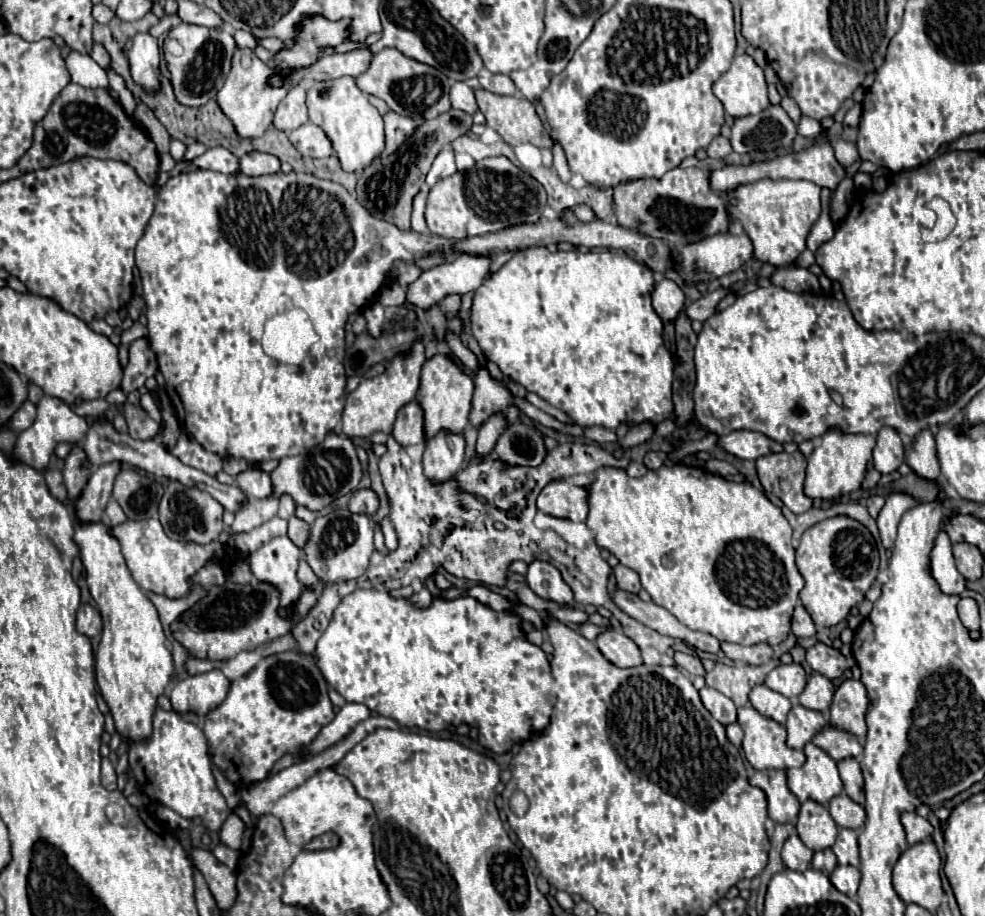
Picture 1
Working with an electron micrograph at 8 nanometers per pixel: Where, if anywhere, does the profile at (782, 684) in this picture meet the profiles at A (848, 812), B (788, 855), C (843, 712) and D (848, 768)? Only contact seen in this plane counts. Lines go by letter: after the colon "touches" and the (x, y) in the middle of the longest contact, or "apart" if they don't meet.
A: apart
B: apart
C: apart
D: apart

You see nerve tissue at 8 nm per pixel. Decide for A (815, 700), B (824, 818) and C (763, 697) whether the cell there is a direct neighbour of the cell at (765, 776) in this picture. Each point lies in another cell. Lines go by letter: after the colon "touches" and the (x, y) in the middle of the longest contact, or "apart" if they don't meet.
A: apart
B: touches (798, 814)
C: apart

